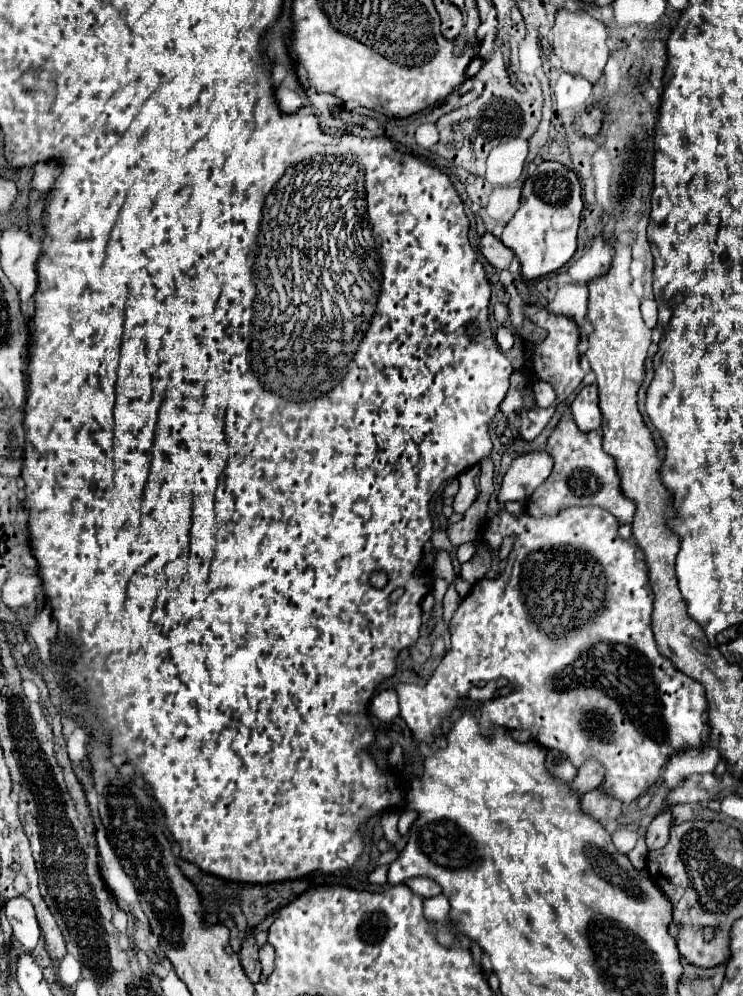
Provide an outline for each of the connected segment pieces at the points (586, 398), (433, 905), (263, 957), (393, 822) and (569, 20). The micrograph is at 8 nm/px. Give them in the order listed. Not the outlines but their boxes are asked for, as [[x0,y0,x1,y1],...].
[[570,384,602,432],[424,894,452,946],[260,946,276,978],[380,809,406,852],[552,10,608,84]]

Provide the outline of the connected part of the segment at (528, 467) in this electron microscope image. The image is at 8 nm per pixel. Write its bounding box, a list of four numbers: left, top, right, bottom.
[498,450,552,502]

